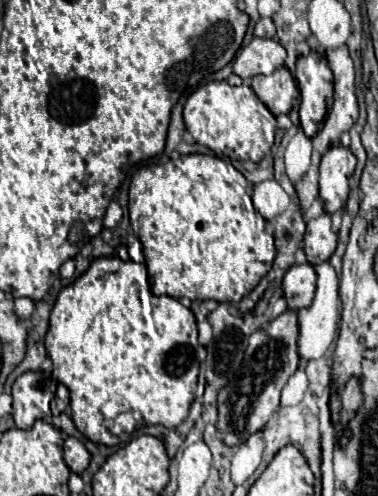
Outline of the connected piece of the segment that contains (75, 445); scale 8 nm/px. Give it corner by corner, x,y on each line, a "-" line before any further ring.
78,438
64,440
64,462
76,474
82,474
90,464
90,452

